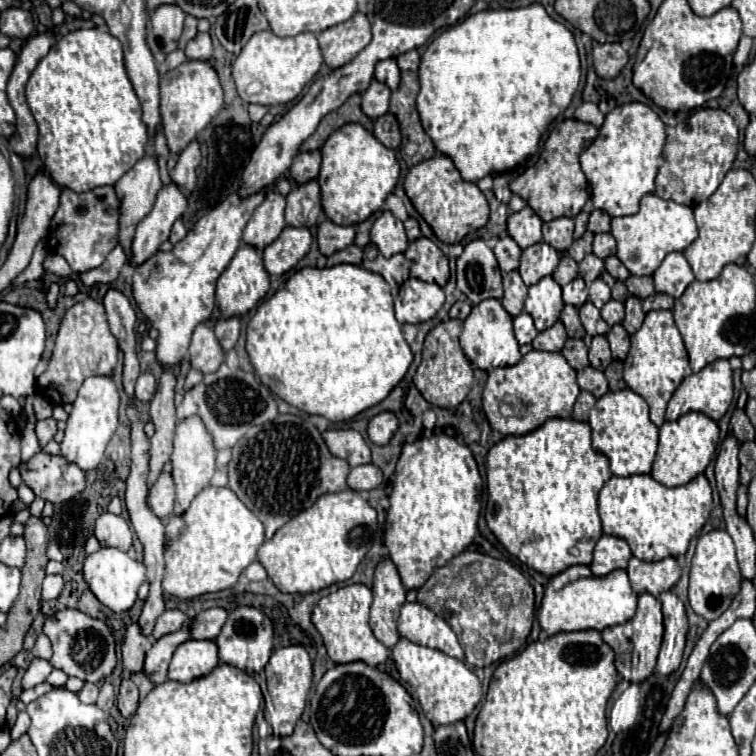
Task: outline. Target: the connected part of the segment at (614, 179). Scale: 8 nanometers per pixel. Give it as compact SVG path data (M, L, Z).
M625 103L607 113L597 139L581 153L581 169L591 187L595 209L611 217L633 215L639 211L639 201L645 193L655 191L655 177L663 165L665 125L661 117L645 103Z

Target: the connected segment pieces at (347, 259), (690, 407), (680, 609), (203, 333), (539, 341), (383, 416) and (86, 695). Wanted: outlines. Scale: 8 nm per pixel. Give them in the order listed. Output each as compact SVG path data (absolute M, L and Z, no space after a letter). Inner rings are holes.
M349 245L343 251L337 251L333 257L327 259L327 265L339 265L339 263L351 263L351 265L361 265L361 257L363 257L363 249L357 245Z
M717 359L717 361L709 363L705 369L701 369L699 373L693 373L681 381L681 385L677 387L677 391L673 393L673 397L667 405L665 419L675 421L677 417L681 417L689 411L701 411L701 413L709 415L711 419L719 421L727 413L731 401L733 401L733 371L731 371L727 359Z
M665 591L659 595L663 603L663 621L665 621L665 635L663 645L659 651L655 671L659 675L671 675L683 659L683 647L686 644L687 614L683 601L673 593Z
M201 323L193 333L189 357L191 357L191 367L201 373L213 373L225 361L225 351L219 339L215 337L213 329L207 327L205 323Z
M557 321L553 327L541 331L535 339L533 339L533 349L541 349L541 351L561 351L563 345L567 341L567 333L561 321Z
M383 411L383 413L375 415L375 417L369 421L367 435L369 435L369 439L371 439L375 445L385 445L385 443L389 443L389 439L391 439L393 433L397 431L397 427L399 427L399 421L397 421L395 413Z
M85 683L85 687L79 691L79 699L83 703L95 703L99 695L99 687L95 683Z

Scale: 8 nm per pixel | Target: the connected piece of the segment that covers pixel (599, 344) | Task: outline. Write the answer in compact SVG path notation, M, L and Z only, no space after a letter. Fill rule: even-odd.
M603 335L593 337L591 347L589 347L589 363L595 369L605 371L605 367L611 363L611 351L609 351L609 343Z

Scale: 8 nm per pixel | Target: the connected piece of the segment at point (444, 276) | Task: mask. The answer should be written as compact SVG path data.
M419 237L409 243L407 251L403 253L409 263L410 276L421 281L437 283L443 287L450 277L449 263L443 251L427 237Z

